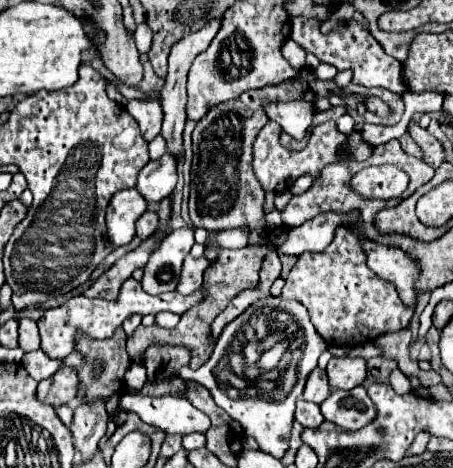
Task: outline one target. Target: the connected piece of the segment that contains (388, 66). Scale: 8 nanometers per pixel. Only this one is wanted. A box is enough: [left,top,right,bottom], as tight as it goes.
[291,17,406,95]

